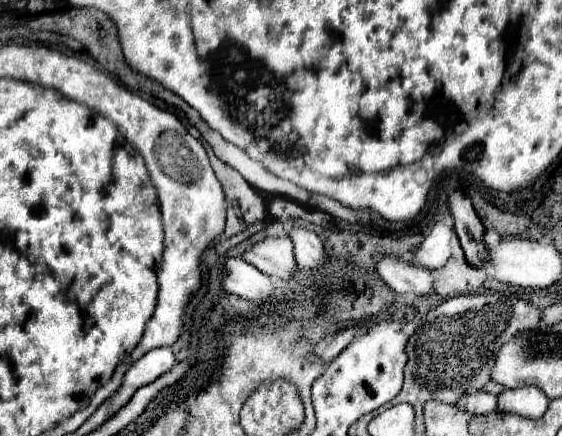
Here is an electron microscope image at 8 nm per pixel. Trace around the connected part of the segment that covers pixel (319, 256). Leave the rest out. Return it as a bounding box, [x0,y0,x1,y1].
[290,225,324,269]

